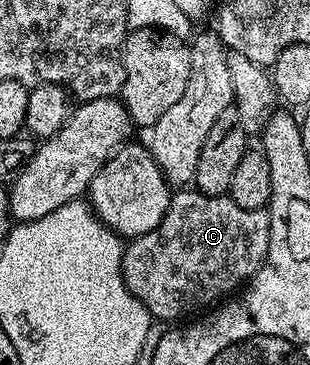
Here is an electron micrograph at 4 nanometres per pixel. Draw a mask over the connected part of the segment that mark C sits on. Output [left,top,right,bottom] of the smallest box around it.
[122,189,269,320]

